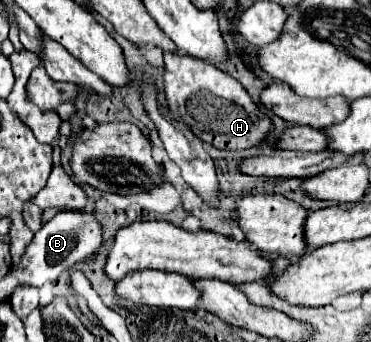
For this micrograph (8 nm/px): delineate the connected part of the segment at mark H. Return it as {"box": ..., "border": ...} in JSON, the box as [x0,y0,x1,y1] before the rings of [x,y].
{"box":[164,53,272,151],"border":[[[164,53],[164,91],[170,103],[170,113],[176,121],[182,121],[202,141],[212,143],[224,151],[246,151],[258,147],[262,137],[272,131],[272,121],[258,103],[254,103],[240,81],[220,71],[218,67],[192,59],[188,55]]]}

